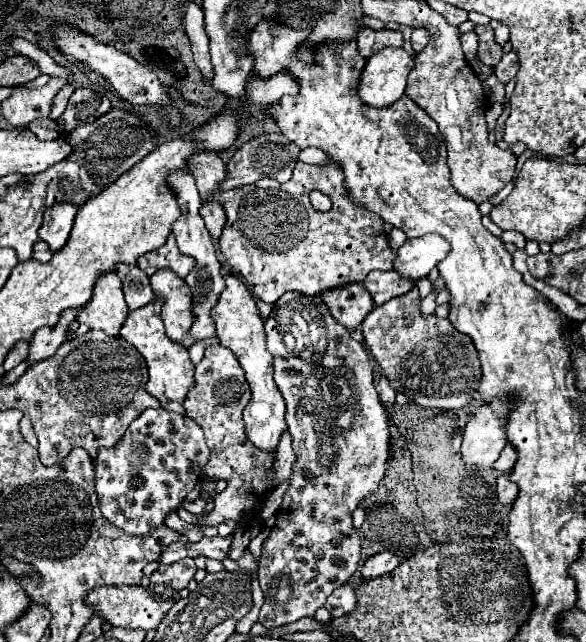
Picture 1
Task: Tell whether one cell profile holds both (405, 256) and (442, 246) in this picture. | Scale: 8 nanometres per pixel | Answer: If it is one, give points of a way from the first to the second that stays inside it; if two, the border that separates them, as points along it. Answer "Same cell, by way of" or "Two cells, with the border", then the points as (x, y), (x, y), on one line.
Same cell, by way of (423, 250)

